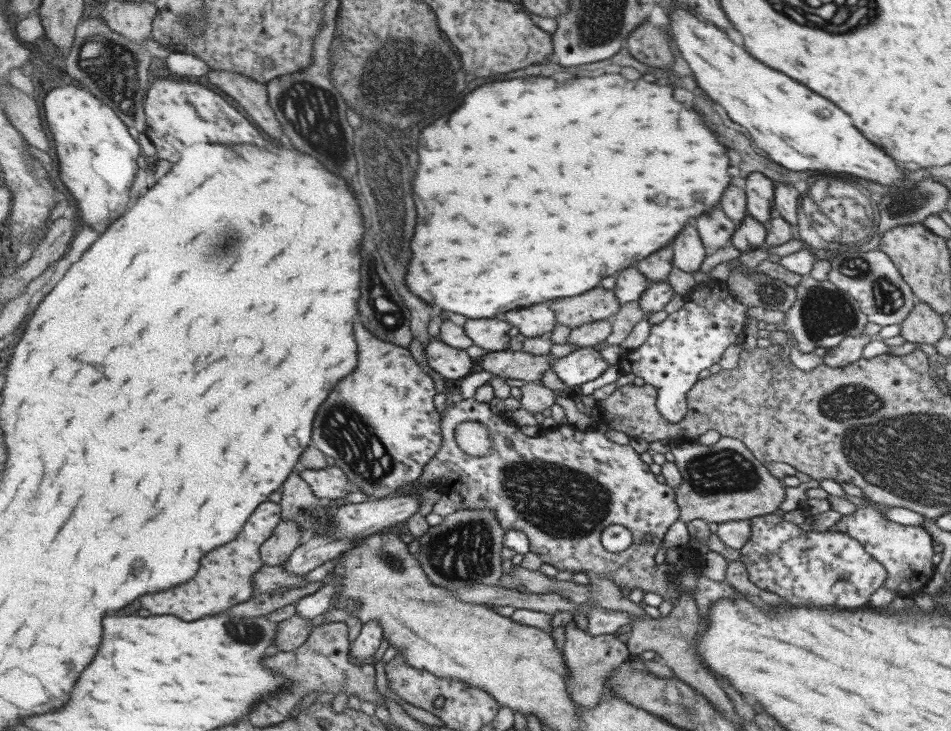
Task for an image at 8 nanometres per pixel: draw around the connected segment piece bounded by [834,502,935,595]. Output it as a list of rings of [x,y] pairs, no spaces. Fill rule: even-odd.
[[[869,502],[869,506],[855,507],[855,511],[848,516],[841,516],[838,522],[834,524],[836,530],[844,535],[854,538],[863,546],[863,550],[867,555],[871,556],[875,562],[882,564],[886,570],[887,578],[884,580],[883,586],[897,595],[907,595],[919,593],[920,589],[931,579],[934,573],[934,565],[931,557],[933,556],[933,540],[931,536],[922,527],[902,526],[887,521],[883,517],[883,513],[879,511],[876,503]]]

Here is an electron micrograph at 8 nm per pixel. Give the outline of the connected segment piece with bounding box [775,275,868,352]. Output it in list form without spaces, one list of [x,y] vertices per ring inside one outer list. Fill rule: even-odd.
[[[803,275],[803,279],[801,279],[799,285],[795,286],[793,290],[796,292],[796,297],[789,310],[784,312],[786,316],[785,321],[781,321],[781,323],[775,325],[777,330],[788,330],[793,335],[801,352],[813,352],[817,346],[831,348],[837,346],[847,336],[861,336],[863,334],[863,328],[865,328],[865,324],[868,322],[867,317],[861,312],[857,302],[853,298],[837,290],[831,282],[827,280],[817,281],[807,275]]]

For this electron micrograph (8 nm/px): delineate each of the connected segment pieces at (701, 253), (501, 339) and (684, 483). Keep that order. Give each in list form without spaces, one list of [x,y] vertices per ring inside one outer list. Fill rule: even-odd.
[[[689,224],[673,240],[673,244],[669,245],[672,250],[672,266],[683,272],[693,273],[697,271],[707,253],[699,240],[697,231]]]
[[[481,318],[481,320],[467,320],[464,328],[466,333],[474,340],[474,344],[484,348],[487,352],[508,350],[511,344],[509,330],[510,322],[503,322],[497,318]]]
[[[720,437],[720,439],[711,444],[709,446],[699,445],[697,440],[689,440],[689,441],[681,441],[674,442],[673,444],[669,444],[670,452],[674,456],[674,462],[676,467],[678,468],[679,474],[681,475],[681,483],[677,489],[673,489],[673,494],[675,494],[675,498],[673,502],[675,502],[675,506],[677,510],[679,510],[679,515],[677,515],[677,520],[687,524],[687,522],[691,522],[691,520],[700,519],[705,523],[723,523],[729,521],[739,521],[739,520],[747,520],[749,521],[751,518],[755,516],[764,516],[765,514],[772,514],[776,510],[779,509],[779,504],[783,502],[785,498],[785,486],[779,480],[775,480],[775,477],[762,465],[746,448],[742,442],[735,440],[731,437]]]

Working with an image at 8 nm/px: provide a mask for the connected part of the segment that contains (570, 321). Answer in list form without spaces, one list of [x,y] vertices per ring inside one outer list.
[[[594,287],[577,296],[553,299],[546,302],[546,305],[554,312],[558,324],[571,329],[593,321],[609,319],[619,310],[621,304],[612,290]]]

